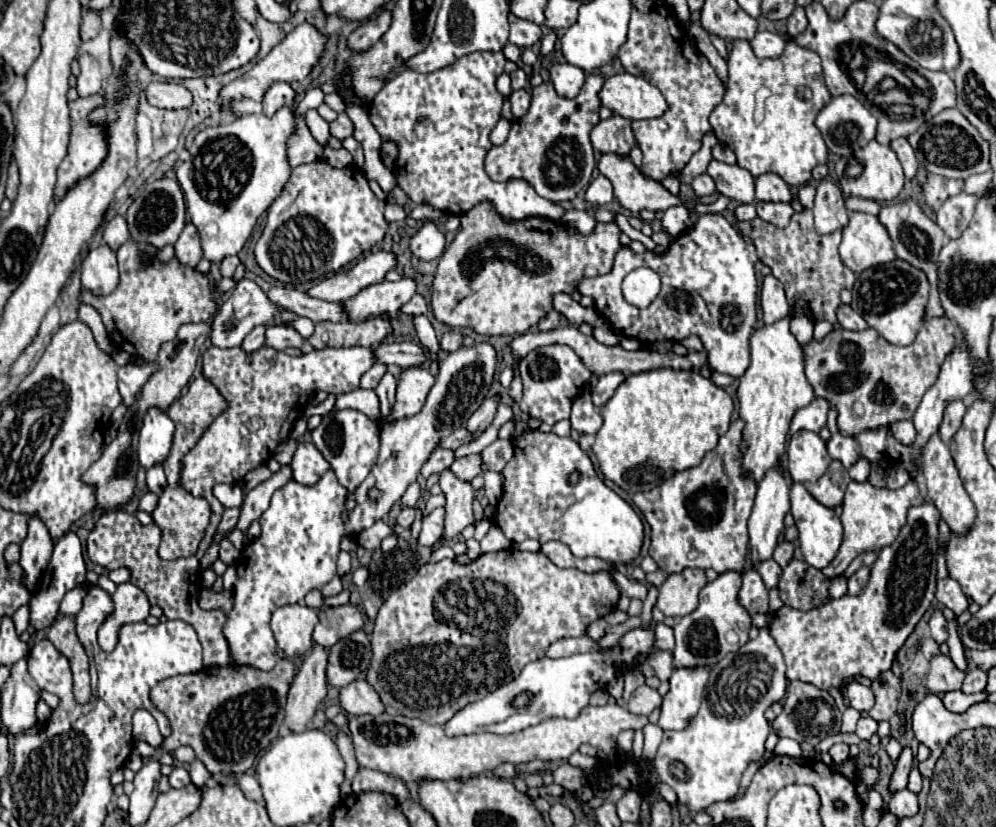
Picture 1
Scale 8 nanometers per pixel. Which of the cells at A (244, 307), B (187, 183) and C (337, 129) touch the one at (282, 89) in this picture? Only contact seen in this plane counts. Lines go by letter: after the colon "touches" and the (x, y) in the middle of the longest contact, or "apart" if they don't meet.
A: apart
B: touches (275, 111)
C: apart

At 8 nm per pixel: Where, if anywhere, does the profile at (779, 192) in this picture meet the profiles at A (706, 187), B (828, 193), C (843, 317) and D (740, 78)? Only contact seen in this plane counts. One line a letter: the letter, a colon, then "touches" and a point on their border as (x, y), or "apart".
A: apart
B: apart
C: apart
D: touches (777, 175)

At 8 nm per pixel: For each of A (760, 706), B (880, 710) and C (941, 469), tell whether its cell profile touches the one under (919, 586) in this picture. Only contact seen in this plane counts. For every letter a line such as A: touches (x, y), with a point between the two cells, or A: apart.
A: touches (781, 652)
B: touches (879, 673)
C: touches (935, 506)

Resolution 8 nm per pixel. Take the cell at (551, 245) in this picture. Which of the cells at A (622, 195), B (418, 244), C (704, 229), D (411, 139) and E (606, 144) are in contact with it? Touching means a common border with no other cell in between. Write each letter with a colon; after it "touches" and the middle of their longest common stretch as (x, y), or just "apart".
A: apart
B: touches (444, 250)
C: touches (599, 275)
D: touches (507, 217)
E: apart

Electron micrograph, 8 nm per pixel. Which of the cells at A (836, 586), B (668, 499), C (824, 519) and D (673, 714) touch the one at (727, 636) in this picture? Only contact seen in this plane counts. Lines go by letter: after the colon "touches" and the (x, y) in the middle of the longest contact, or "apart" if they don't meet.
A: apart
B: touches (731, 569)
C: apart
D: touches (693, 665)

